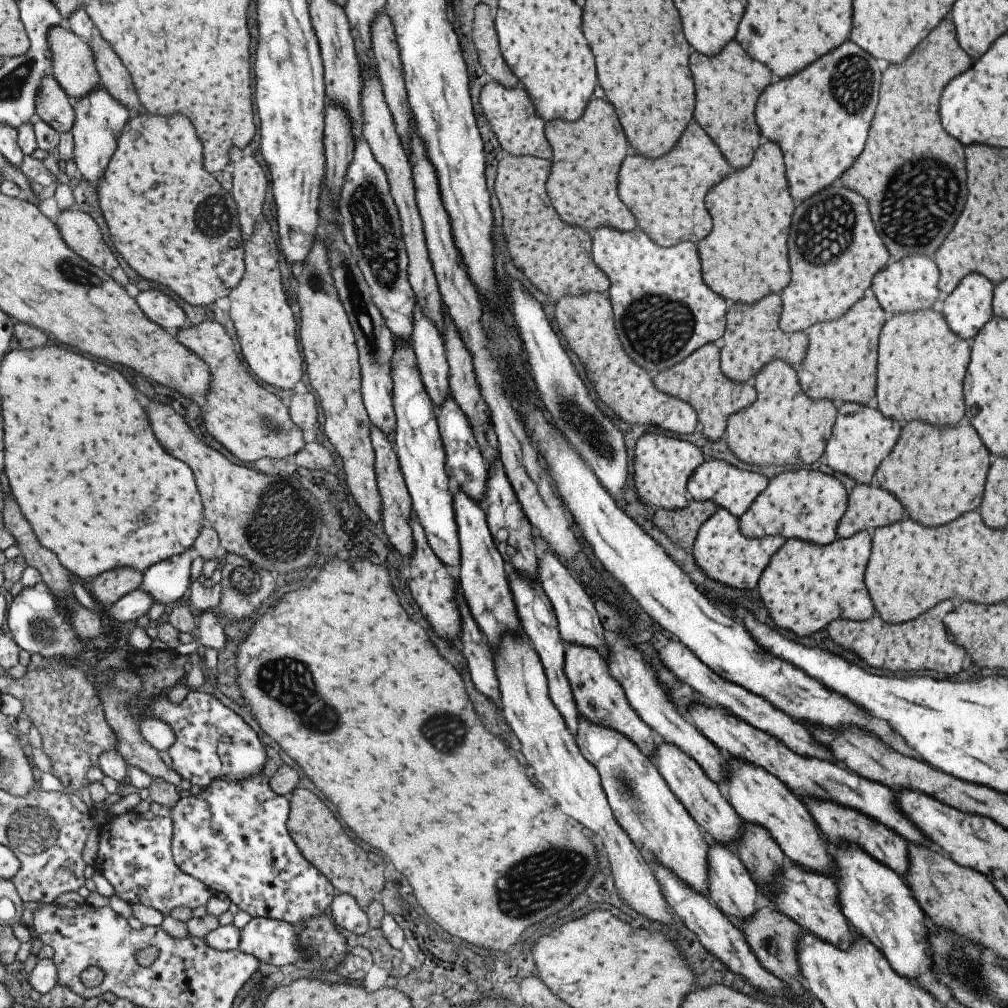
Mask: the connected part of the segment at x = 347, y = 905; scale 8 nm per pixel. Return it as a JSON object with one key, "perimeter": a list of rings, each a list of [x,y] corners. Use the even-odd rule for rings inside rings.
{"perimeter":[[[337,893],[330,906],[332,920],[347,932],[359,936],[370,929],[365,910],[361,909],[349,894]]]}

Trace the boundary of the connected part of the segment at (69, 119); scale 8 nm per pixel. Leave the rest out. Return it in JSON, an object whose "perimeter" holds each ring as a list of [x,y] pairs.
{"perimeter":[[[51,75],[39,82],[35,98],[35,119],[40,119],[58,134],[70,132],[75,112],[72,101]]]}

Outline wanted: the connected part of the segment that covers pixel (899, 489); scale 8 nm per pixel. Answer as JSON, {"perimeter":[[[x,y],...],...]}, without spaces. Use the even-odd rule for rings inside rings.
{"perimeter":[[[907,422],[874,475],[879,488],[899,498],[911,520],[923,526],[939,526],[979,506],[987,468],[989,454],[969,424],[931,428],[923,422]]]}

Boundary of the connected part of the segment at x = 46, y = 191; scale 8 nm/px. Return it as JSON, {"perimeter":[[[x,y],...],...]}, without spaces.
{"perimeter":[[[25,155],[21,160],[19,170],[25,176],[26,182],[38,202],[54,196],[59,178],[48,172],[41,161],[35,160],[31,155]]]}

